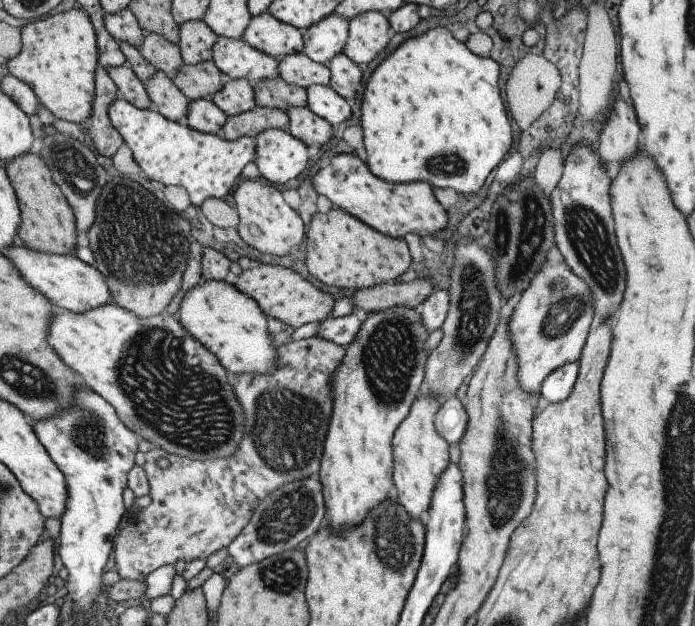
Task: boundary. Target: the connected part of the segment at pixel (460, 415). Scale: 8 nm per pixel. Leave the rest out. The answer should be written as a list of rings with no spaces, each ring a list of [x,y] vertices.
[[[450,395],[437,410],[435,425],[438,432],[449,442],[459,442],[466,432],[469,416],[464,404],[456,397]]]

